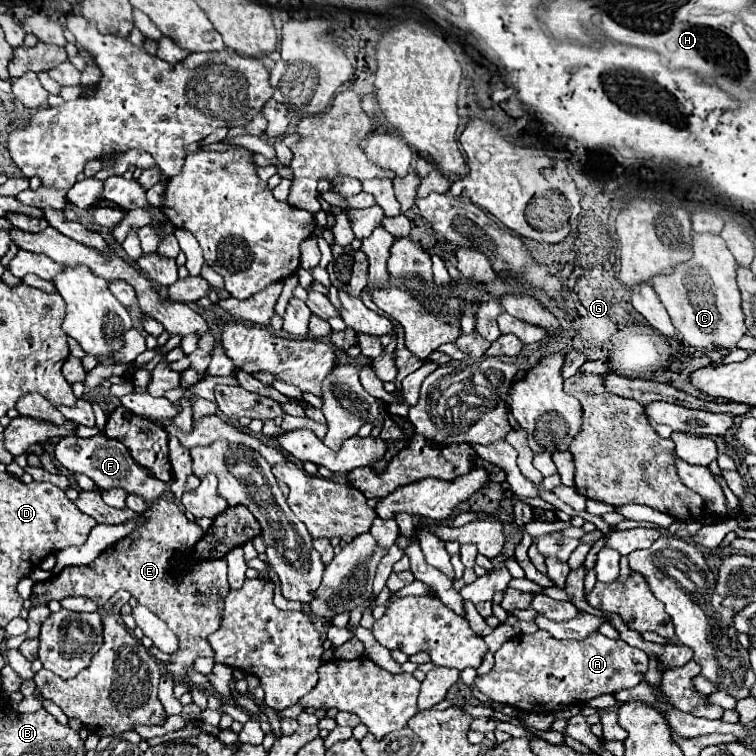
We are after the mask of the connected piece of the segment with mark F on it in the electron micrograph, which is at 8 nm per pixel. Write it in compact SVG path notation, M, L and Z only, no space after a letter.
M99 433L95 437L89 437L89 439L81 439L77 435L63 437L57 443L57 447L55 447L55 459L65 469L69 469L73 473L83 473L83 475L91 477L99 485L99 489L121 487L127 493L135 493L135 495L143 497L147 503L157 501L165 493L165 489L167 489L165 481L159 481L147 469L143 469L141 465L137 465L137 461L131 457L131 453L127 451L127 447L121 441L109 439L103 433Z

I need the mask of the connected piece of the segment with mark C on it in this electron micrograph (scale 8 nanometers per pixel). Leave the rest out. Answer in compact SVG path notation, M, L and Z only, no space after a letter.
M693 235L693 257L673 273L655 277L653 289L665 305L679 337L699 351L731 351L745 337L747 327L737 287L737 261L719 235Z

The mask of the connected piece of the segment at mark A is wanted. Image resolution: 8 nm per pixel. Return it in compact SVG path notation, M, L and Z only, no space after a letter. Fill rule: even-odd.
M547 631L515 635L495 651L495 665L489 673L477 675L475 689L493 701L513 705L519 711L559 711L563 705L583 705L603 693L617 693L639 685L647 673L645 651L627 645L623 639L609 639L601 633L573 641L555 639Z

